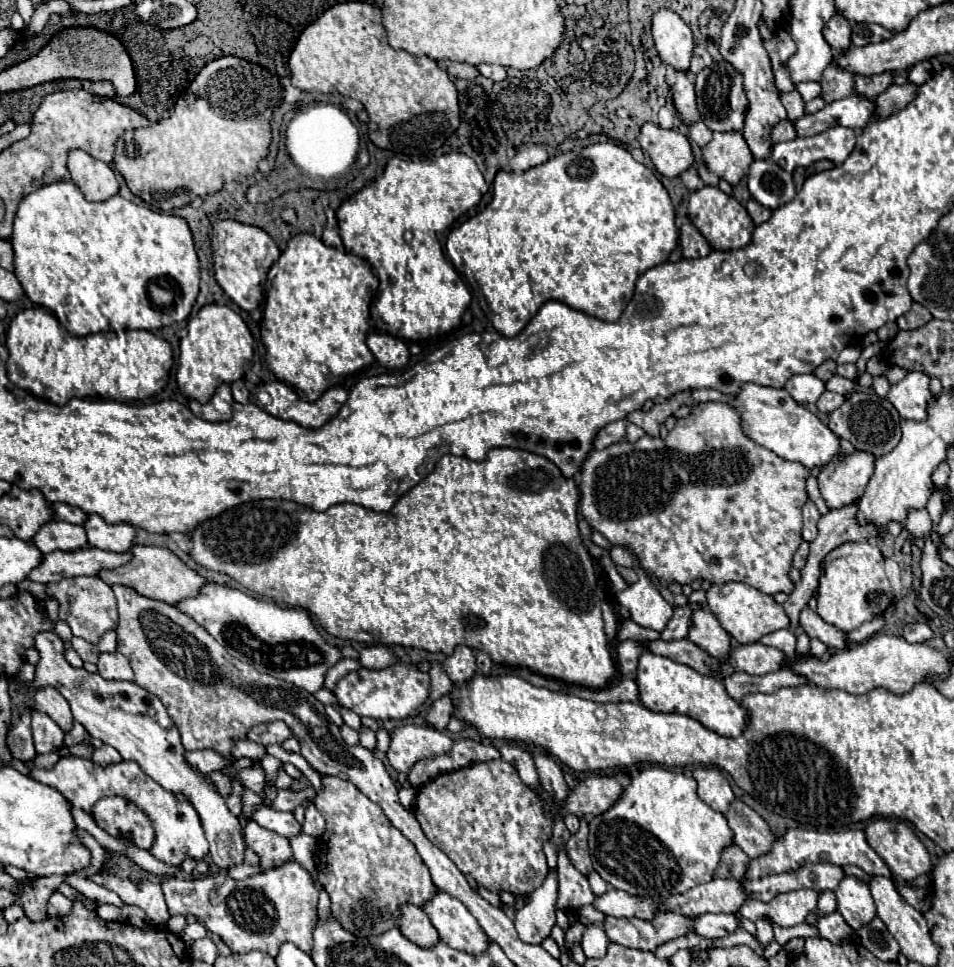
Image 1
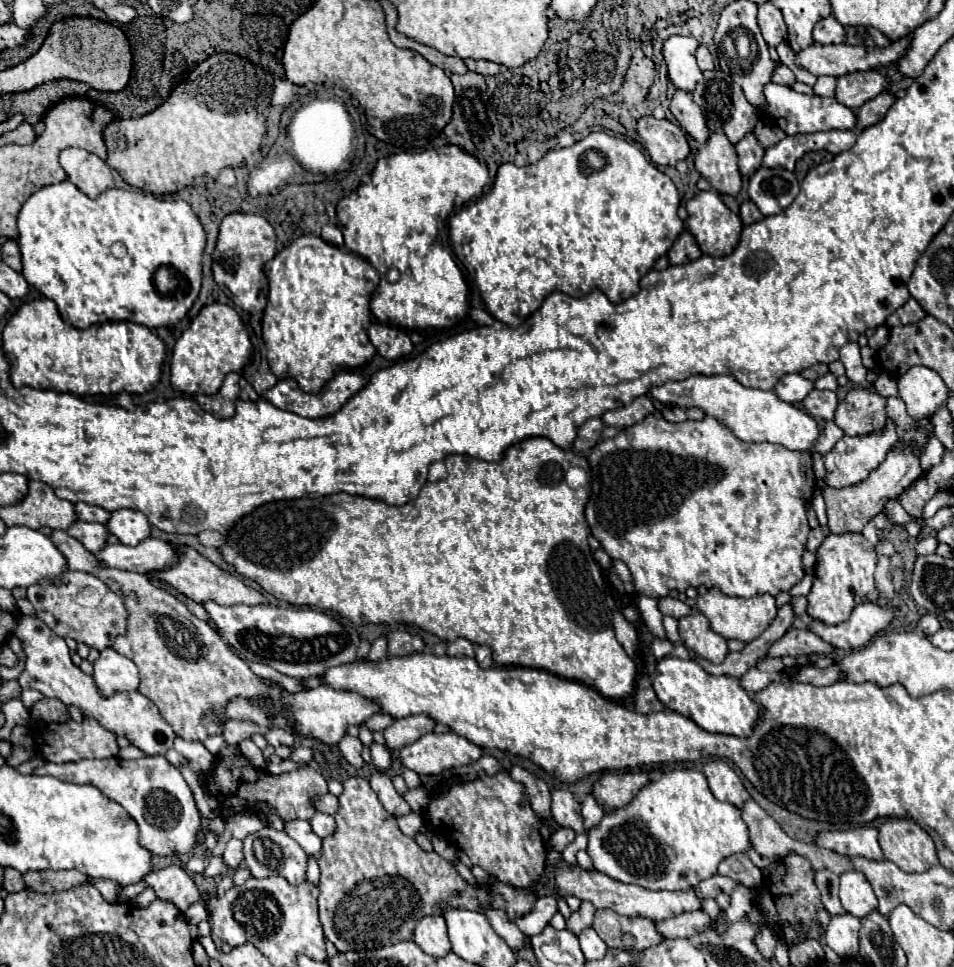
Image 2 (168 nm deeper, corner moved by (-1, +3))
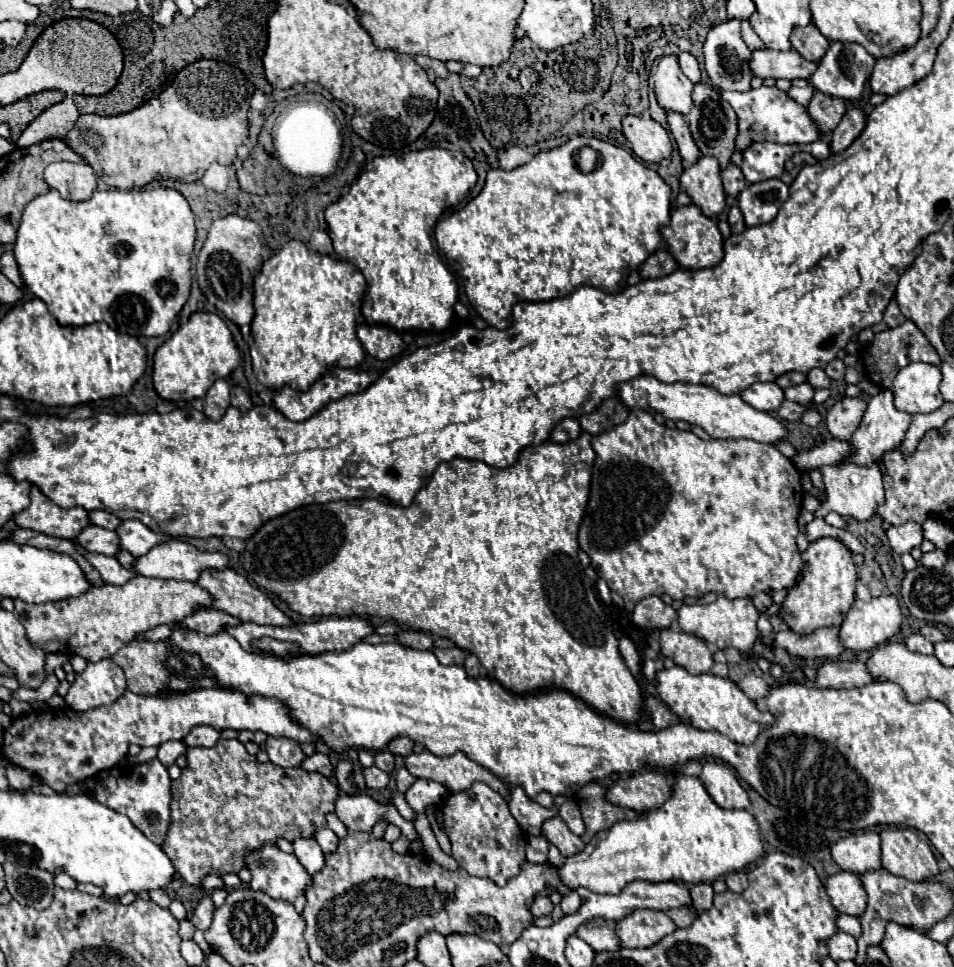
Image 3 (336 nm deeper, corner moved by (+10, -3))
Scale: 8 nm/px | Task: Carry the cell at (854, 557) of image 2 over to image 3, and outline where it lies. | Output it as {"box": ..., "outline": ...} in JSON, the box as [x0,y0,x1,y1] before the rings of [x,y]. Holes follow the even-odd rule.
{"box":[779,538,857,634],"outline":[[[821,538],[811,542],[801,556],[805,560],[805,572],[801,574],[801,580],[789,588],[779,610],[781,620],[797,634],[811,634],[825,626],[841,626],[843,616],[855,600],[857,568],[851,560],[851,552],[835,538]]]}

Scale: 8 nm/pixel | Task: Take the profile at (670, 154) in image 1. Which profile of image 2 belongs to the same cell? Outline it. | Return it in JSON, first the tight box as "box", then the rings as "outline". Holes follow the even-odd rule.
{"box":[638,116,690,166],"outline":[[[654,116],[640,118],[638,136],[652,162],[658,166],[676,166],[676,162],[686,160],[690,154],[686,134],[678,124],[668,120],[658,120]]]}

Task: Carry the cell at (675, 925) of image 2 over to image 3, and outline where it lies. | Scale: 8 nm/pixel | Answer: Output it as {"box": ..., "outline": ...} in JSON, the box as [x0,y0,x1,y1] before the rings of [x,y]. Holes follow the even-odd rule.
{"box":[615,910,677,948],"outline":[[[635,910],[617,920],[615,932],[625,948],[647,948],[657,944],[663,936],[673,934],[677,926],[659,910]]]}

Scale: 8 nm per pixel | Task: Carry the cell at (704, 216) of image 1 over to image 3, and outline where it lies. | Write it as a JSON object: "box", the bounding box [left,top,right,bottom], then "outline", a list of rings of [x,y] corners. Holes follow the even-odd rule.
{"box":[659,204,723,270],"outline":[[[695,204],[677,208],[671,214],[669,226],[661,226],[659,232],[661,232],[661,238],[663,238],[669,254],[673,256],[673,260],[677,260],[677,264],[685,270],[709,268],[709,266],[719,264],[723,258],[723,238],[721,238],[717,224],[711,218],[703,216]]]}

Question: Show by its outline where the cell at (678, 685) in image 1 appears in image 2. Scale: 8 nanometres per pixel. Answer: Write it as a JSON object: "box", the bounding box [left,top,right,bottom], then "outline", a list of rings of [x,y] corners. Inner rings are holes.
{"box":[652,656,758,736],"outline":[[[664,656],[656,662],[656,672],[652,688],[658,700],[668,708],[686,718],[692,718],[706,732],[732,734],[732,736],[750,736],[758,720],[758,706],[742,690],[740,682],[730,676],[712,676],[702,670],[694,660],[680,660],[676,656]]]}

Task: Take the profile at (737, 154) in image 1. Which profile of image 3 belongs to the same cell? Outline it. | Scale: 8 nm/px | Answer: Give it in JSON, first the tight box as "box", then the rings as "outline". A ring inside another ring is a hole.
{"box":[681,156,725,218],"outline":[[[701,156],[681,174],[681,186],[707,218],[721,214],[721,210],[725,208],[721,170],[715,158]]]}

